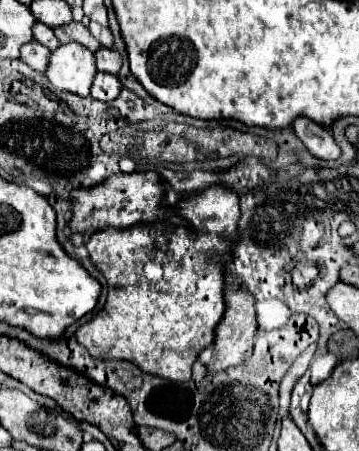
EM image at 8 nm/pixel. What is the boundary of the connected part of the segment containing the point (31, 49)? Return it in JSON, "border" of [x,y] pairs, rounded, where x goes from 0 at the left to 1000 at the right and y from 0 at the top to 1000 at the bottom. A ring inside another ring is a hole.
{"border":[[[84,91],[84,95],[72,95],[72,100],[61,104],[56,131],[61,131],[67,140],[78,140],[89,153],[123,162],[128,149],[134,149],[134,118],[139,118],[134,104],[111,100],[106,91]]]}

